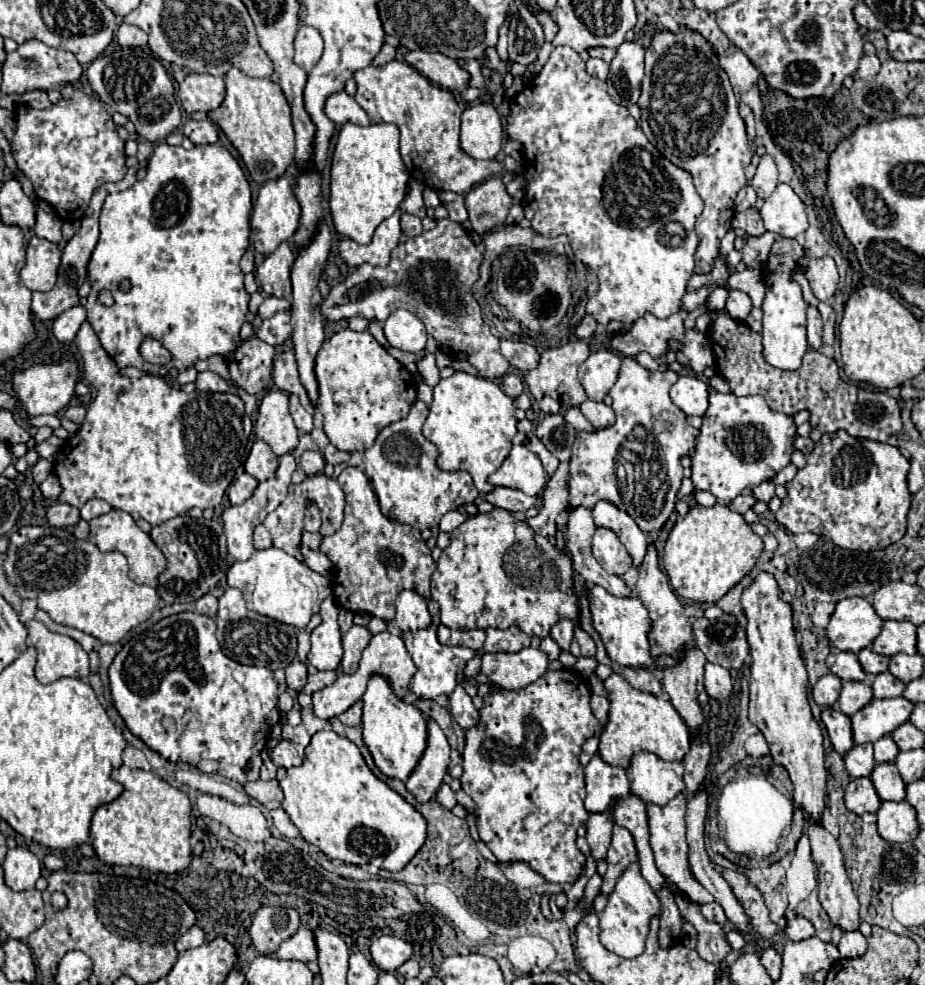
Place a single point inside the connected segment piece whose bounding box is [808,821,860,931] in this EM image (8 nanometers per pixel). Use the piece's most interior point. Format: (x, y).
(837, 897)

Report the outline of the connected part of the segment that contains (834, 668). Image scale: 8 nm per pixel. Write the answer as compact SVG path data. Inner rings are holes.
M834 649L828 659L826 659L830 671L838 675L842 681L864 681L866 671L860 667L860 661L856 659L854 653L848 651L838 651Z

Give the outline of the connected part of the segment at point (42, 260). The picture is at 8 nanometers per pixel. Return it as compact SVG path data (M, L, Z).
M32 235L26 247L26 265L20 271L20 279L32 291L50 291L58 277L58 265L58 245Z

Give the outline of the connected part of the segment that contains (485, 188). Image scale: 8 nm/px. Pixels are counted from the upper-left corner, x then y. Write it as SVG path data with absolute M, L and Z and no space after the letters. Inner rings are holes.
M490 177L478 187L470 189L470 193L466 193L466 209L472 231L482 235L496 227L502 227L512 203L514 201L500 177Z

